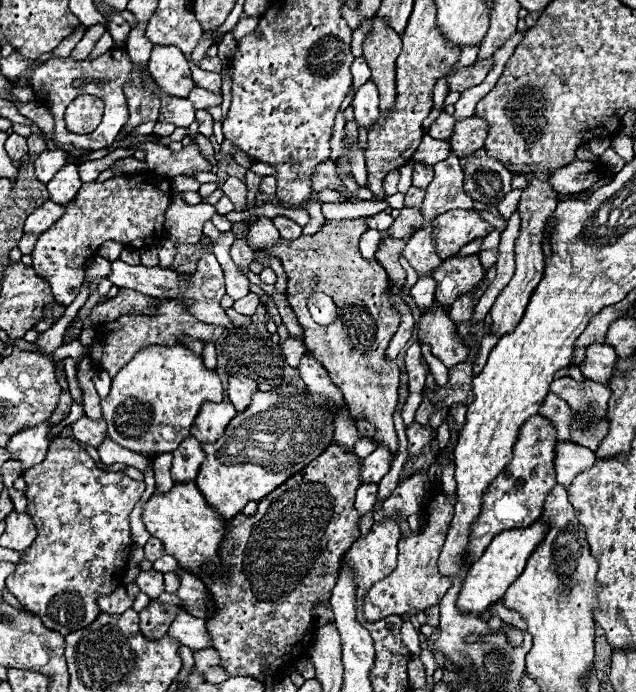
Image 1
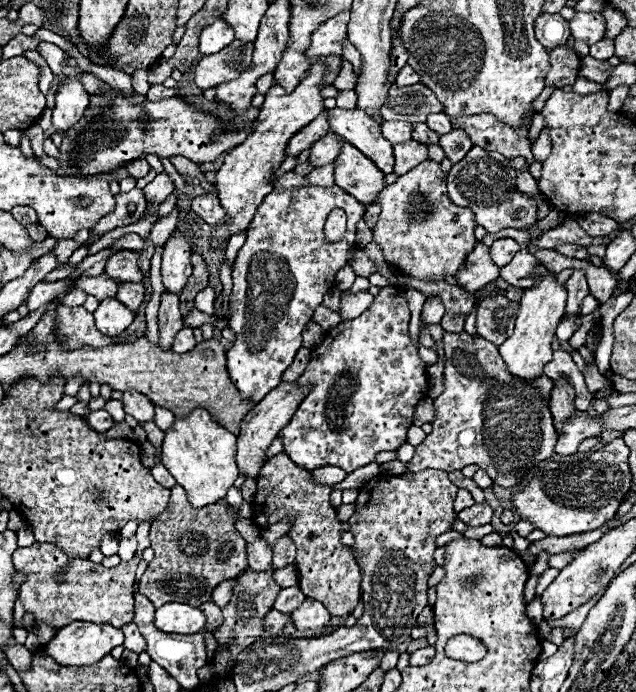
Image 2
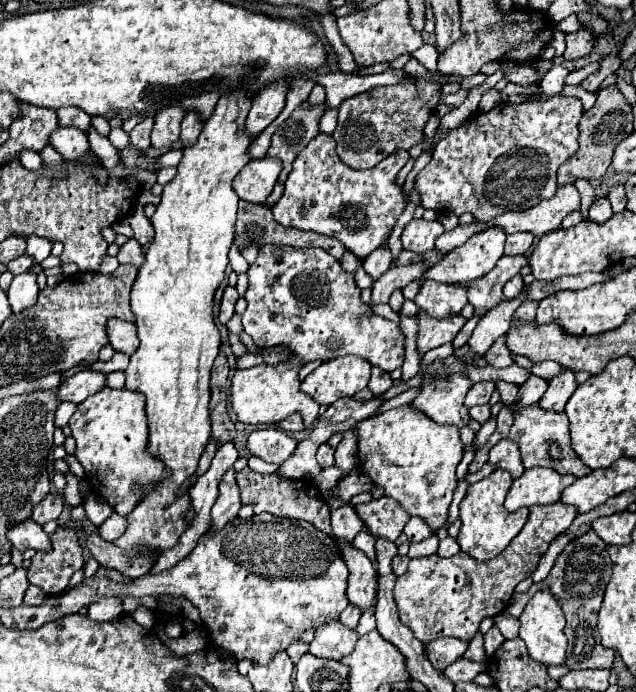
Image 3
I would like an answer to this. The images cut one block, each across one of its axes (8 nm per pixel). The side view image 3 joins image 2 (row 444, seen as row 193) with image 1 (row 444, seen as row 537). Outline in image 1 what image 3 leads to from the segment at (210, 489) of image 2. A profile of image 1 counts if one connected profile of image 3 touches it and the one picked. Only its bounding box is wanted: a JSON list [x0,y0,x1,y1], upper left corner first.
[102,346,222,454]

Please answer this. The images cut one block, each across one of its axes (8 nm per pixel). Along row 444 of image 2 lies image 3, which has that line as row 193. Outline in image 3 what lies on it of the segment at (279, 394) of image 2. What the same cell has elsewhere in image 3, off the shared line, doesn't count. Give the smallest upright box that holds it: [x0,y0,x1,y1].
[234,156,282,204]

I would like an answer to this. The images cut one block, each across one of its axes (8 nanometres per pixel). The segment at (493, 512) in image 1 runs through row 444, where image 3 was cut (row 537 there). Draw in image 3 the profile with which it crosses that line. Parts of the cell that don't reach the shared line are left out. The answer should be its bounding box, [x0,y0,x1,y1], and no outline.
[393,502,578,644]

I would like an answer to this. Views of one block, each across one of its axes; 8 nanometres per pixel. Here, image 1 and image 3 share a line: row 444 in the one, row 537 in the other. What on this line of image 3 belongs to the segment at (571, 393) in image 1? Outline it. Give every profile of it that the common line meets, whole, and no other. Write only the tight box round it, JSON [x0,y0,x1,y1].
[506,530,614,670]

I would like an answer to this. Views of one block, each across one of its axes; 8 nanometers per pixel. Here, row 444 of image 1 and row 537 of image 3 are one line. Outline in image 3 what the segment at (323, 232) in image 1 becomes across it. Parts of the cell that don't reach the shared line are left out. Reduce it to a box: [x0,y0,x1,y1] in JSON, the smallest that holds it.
[356,496,410,542]

